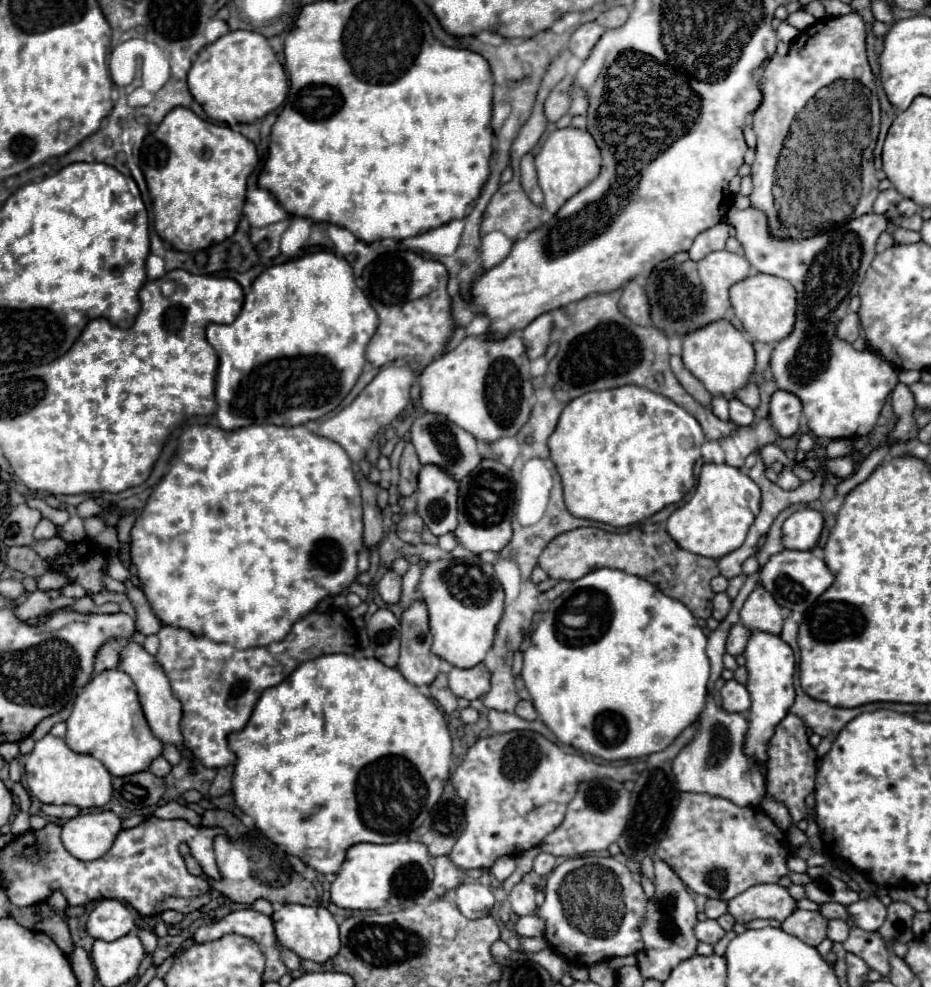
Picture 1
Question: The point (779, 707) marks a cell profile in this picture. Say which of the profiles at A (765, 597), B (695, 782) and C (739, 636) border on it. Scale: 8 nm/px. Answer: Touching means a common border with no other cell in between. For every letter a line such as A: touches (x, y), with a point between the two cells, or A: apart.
A: touches (766, 631)
B: touches (744, 744)
C: touches (746, 643)

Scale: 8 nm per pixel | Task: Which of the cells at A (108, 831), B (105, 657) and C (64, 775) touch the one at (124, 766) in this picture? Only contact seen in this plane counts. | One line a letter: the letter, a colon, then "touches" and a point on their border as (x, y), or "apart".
A: apart
B: touches (106, 670)
C: touches (90, 756)

